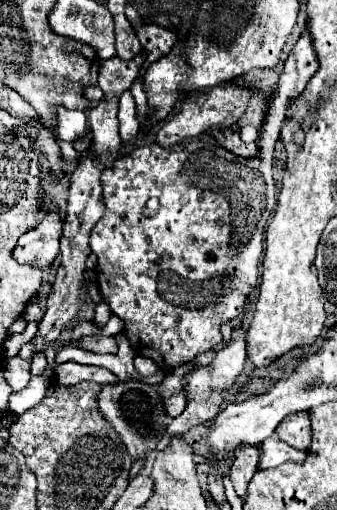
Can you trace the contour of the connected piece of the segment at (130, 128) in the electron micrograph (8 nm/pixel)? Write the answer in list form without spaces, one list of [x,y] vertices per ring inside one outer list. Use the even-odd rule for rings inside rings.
[[[126,91],[120,97],[120,137],[124,145],[130,145],[136,141],[140,131],[140,121],[136,117],[136,103],[130,91]]]

